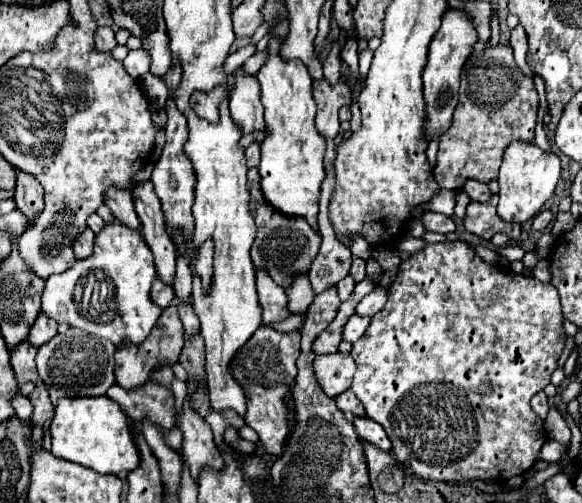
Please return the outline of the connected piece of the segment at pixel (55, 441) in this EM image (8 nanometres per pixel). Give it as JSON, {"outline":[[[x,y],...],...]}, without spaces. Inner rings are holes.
{"outline":[[[64,397],[56,405],[56,413],[50,425],[52,455],[66,459],[96,473],[118,475],[132,471],[140,463],[138,449],[132,441],[130,417],[108,397]]]}

